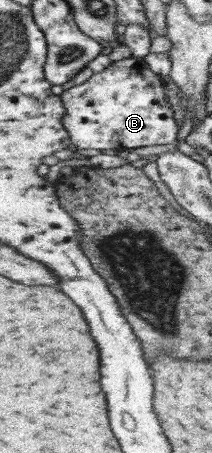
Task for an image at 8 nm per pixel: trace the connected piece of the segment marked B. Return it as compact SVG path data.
M141 57L111 62L104 71L68 88L60 97L67 112L63 124L70 132L72 144L79 148L99 151L161 146L169 144L178 130L175 110L165 96L163 78Z

